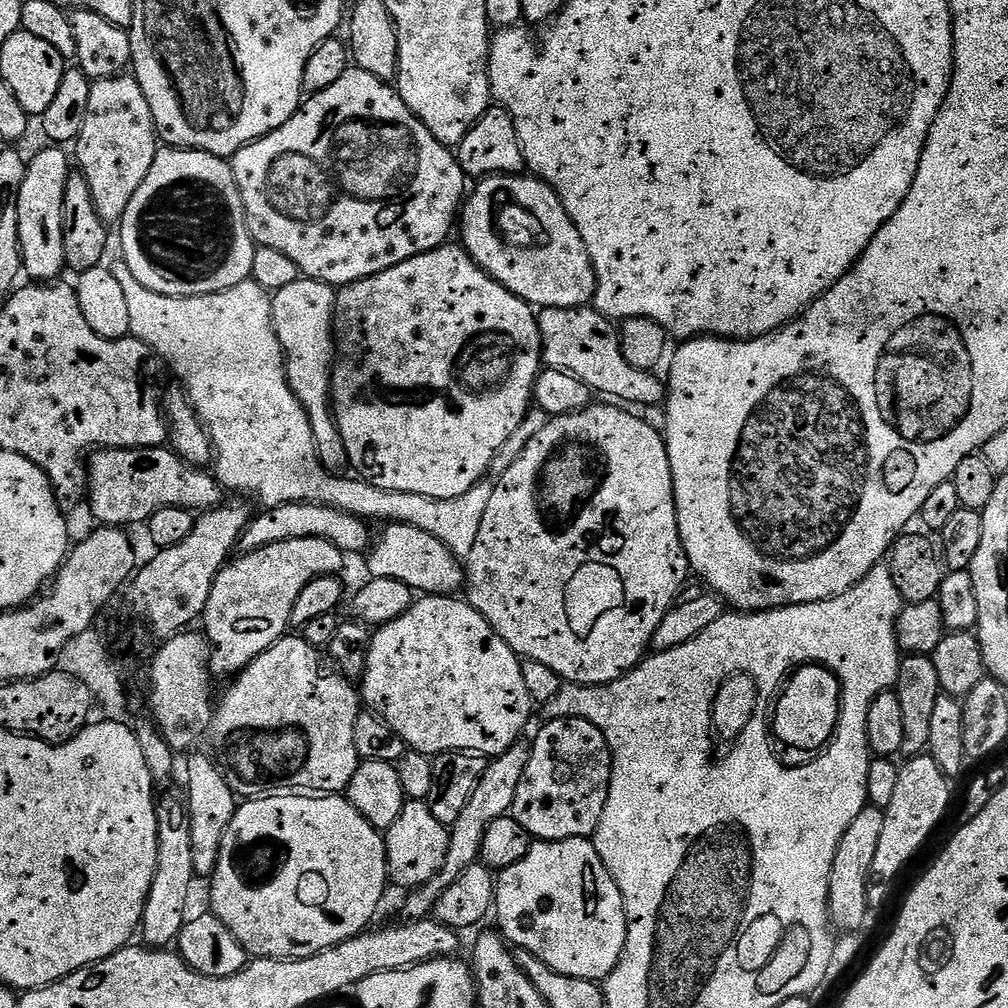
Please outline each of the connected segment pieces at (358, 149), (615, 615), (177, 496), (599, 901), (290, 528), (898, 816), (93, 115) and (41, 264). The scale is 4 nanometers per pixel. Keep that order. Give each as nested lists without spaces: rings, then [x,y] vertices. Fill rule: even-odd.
[[[355,66],[349,67],[348,71],[342,74],[342,78],[338,78],[338,82],[334,82],[334,86],[330,86],[326,90],[322,90],[321,92],[309,95],[307,99],[305,99],[303,103],[301,103],[300,109],[296,111],[296,113],[302,114],[302,110],[306,110],[307,107],[308,112],[306,112],[306,114],[310,116],[310,114],[316,114],[316,110],[322,110],[322,106],[324,106],[324,104],[342,104],[342,100],[344,100],[344,104],[352,104],[352,106],[348,106],[348,112],[356,112],[356,116],[350,116],[350,118],[346,118],[346,120],[342,120],[342,122],[338,122],[338,124],[336,124],[336,128],[332,130],[332,136],[330,136],[330,140],[328,140],[328,142],[330,142],[330,144],[328,144],[328,150],[326,150],[326,152],[324,152],[322,156],[312,156],[312,154],[306,154],[306,152],[302,152],[302,150],[300,150],[304,142],[302,142],[302,140],[296,140],[296,138],[300,138],[300,136],[298,136],[298,132],[300,132],[300,126],[304,124],[304,118],[294,118],[293,116],[291,116],[290,119],[288,119],[286,123],[282,125],[282,130],[278,130],[278,134],[273,134],[271,132],[270,134],[266,134],[265,136],[263,136],[263,138],[260,140],[252,141],[252,143],[247,144],[246,147],[244,147],[242,150],[238,150],[235,156],[231,157],[230,160],[232,173],[234,174],[234,178],[236,179],[236,185],[238,186],[238,190],[242,194],[242,206],[244,207],[244,213],[246,214],[248,229],[250,230],[250,234],[252,235],[253,240],[256,241],[257,245],[259,245],[259,247],[261,248],[279,250],[281,254],[286,254],[286,258],[290,258],[290,262],[294,262],[294,266],[296,267],[296,269],[300,271],[305,277],[307,277],[307,279],[317,280],[318,282],[322,282],[323,284],[331,284],[333,286],[353,284],[354,282],[358,282],[362,278],[370,278],[371,276],[373,276],[374,274],[378,274],[382,270],[390,270],[390,266],[398,266],[398,262],[406,262],[407,260],[409,260],[410,258],[414,258],[418,254],[422,254],[423,252],[429,252],[430,250],[434,250],[435,248],[440,247],[441,244],[445,243],[445,241],[447,241],[449,237],[451,237],[448,235],[450,235],[451,232],[454,232],[454,225],[457,223],[458,213],[461,211],[462,201],[465,199],[466,196],[466,188],[464,192],[464,183],[466,183],[466,177],[464,175],[464,171],[460,169],[460,163],[456,161],[453,149],[447,148],[447,146],[442,142],[438,142],[434,138],[434,134],[430,134],[430,130],[426,130],[426,126],[422,126],[422,122],[418,122],[418,118],[414,118],[414,114],[406,106],[406,102],[402,102],[400,93],[397,92],[395,87],[393,87],[393,85],[387,80],[379,80],[378,78],[374,78],[374,74],[366,74],[366,70],[362,70],[361,68]],[[402,198],[404,198],[404,210],[400,212],[400,216],[398,216],[398,218],[396,218],[396,216],[392,218],[390,214],[388,214],[388,216],[370,216],[370,218],[364,218],[364,230],[356,230],[356,228],[352,230],[350,226],[346,226],[346,228],[348,228],[348,232],[340,232],[340,230],[338,230],[336,226],[332,226],[332,230],[328,230],[330,226],[316,226],[316,224],[314,224],[314,222],[318,222],[320,218],[322,218],[322,222],[324,222],[324,220],[328,218],[328,214],[332,214],[332,210],[334,210],[334,208],[336,208],[338,204],[342,204],[342,202],[348,202],[348,200],[350,200],[350,202],[360,202],[360,204],[374,204],[376,200],[386,200],[386,202],[392,202],[392,200],[402,200]]]
[[[593,402],[589,404],[587,408],[583,408],[577,412],[571,412],[565,416],[553,416],[549,418],[546,422],[546,426],[542,426],[542,430],[538,430],[538,434],[534,434],[534,438],[530,438],[530,442],[526,442],[526,450],[522,450],[522,454],[518,454],[518,462],[514,462],[514,466],[510,466],[510,470],[506,470],[506,474],[499,476],[495,483],[493,483],[490,502],[486,506],[486,514],[482,518],[482,530],[478,530],[478,542],[474,542],[474,550],[470,550],[470,554],[466,557],[466,599],[472,607],[478,610],[478,614],[482,614],[482,618],[486,618],[486,622],[490,622],[492,629],[516,651],[517,656],[524,660],[542,662],[542,666],[550,666],[550,670],[554,670],[554,674],[558,674],[561,681],[585,686],[609,684],[615,680],[622,679],[627,672],[638,667],[641,660],[644,659],[646,653],[649,651],[654,634],[658,630],[658,626],[662,626],[662,618],[666,618],[666,614],[672,609],[672,605],[681,599],[682,593],[680,593],[680,591],[683,590],[684,583],[687,582],[688,576],[690,577],[686,550],[684,549],[684,543],[682,542],[680,531],[678,530],[678,514],[676,513],[676,503],[674,502],[672,467],[670,466],[670,458],[668,457],[668,448],[664,445],[663,435],[661,435],[657,429],[655,432],[646,421],[639,420],[639,418],[632,413],[635,411],[629,410],[624,406],[617,406],[612,402],[600,403],[604,404]]]
[[[171,447],[159,448],[101,448],[87,457],[88,487],[86,504],[92,507],[92,516],[104,526],[143,525],[158,510],[163,508],[187,508],[207,510],[220,507],[225,499],[225,489],[211,471],[203,467],[187,464]]]
[[[579,836],[569,840],[536,840],[530,846],[526,858],[522,858],[522,862],[514,862],[514,866],[499,869],[495,881],[494,920],[496,916],[497,922],[500,923],[498,925],[499,931],[509,945],[516,948],[524,948],[530,954],[537,956],[542,962],[546,962],[546,966],[550,970],[554,970],[558,974],[566,974],[570,978],[602,982],[619,966],[620,959],[624,953],[624,947],[626,946],[626,938],[628,937],[628,919],[626,918],[624,903],[622,902],[622,894],[616,885],[616,879],[606,870],[606,866],[602,862],[598,850],[592,845],[591,839]]]
[[[283,504],[257,511],[248,521],[246,530],[240,535],[238,548],[241,553],[253,552],[262,546],[274,546],[274,542],[290,542],[294,538],[317,536],[338,546],[345,554],[360,551],[363,553],[370,544],[368,528],[369,525],[360,517],[351,516],[350,513],[337,508],[327,508],[321,504]]]
[[[913,756],[905,759],[903,763],[899,765],[898,787],[894,790],[894,798],[890,806],[884,809],[882,838],[878,841],[878,851],[874,854],[872,880],[875,883],[870,888],[873,901],[884,896],[884,888],[880,884],[890,883],[915,858],[916,851],[939,826],[940,819],[948,808],[948,799],[952,796],[951,790],[948,789],[949,777],[944,775],[944,771],[938,766],[938,762],[934,762],[932,756]]]
[[[121,74],[92,81],[90,102],[86,106],[86,123],[82,126],[82,134],[78,134],[74,141],[75,148],[74,160],[80,163],[79,175],[84,176],[90,186],[98,214],[105,224],[119,225],[120,219],[126,214],[126,206],[130,206],[130,198],[134,198],[134,194],[138,194],[138,186],[146,182],[146,174],[150,174],[150,166],[154,166],[158,151],[154,114],[150,114],[150,102],[146,102],[146,94],[142,94],[142,86],[136,81],[135,75]]]
[[[47,146],[48,148],[44,148],[40,153],[37,154],[33,160],[29,159],[27,161],[28,169],[26,170],[26,178],[22,182],[22,190],[18,194],[18,238],[20,239],[20,253],[22,254],[22,258],[24,259],[24,267],[23,271],[25,273],[28,272],[33,281],[36,282],[52,282],[57,279],[56,276],[61,271],[62,273],[65,271],[66,265],[64,262],[64,235],[62,234],[62,206],[64,205],[64,195],[66,194],[66,182],[68,181],[68,177],[70,175],[70,169],[68,169],[68,160],[70,164],[70,156],[68,156],[63,147],[60,146]]]

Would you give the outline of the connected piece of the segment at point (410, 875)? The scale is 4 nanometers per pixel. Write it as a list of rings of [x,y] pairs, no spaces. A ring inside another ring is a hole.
[[[408,800],[398,822],[383,833],[388,859],[388,879],[403,890],[411,890],[430,882],[446,862],[449,829],[434,818],[431,807],[422,800]]]

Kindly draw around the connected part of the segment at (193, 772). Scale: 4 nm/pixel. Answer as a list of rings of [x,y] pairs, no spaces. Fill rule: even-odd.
[[[196,756],[188,764],[188,817],[190,818],[190,838],[194,845],[194,870],[197,877],[210,878],[218,866],[218,854],[222,846],[222,834],[230,826],[238,807],[238,797],[228,785],[228,777],[215,759],[207,760]]]

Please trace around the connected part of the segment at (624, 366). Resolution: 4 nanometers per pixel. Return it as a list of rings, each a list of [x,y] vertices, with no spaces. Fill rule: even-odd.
[[[595,307],[546,308],[539,313],[538,319],[544,351],[542,360],[547,367],[574,374],[574,378],[586,382],[586,386],[591,388],[593,393],[600,395],[601,392],[604,395],[601,397],[611,398],[628,406],[660,406],[665,403],[665,381],[661,377],[659,380],[652,372],[643,372],[626,362],[617,325],[597,312]]]

